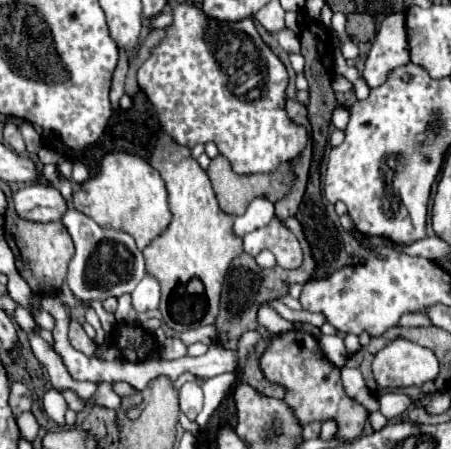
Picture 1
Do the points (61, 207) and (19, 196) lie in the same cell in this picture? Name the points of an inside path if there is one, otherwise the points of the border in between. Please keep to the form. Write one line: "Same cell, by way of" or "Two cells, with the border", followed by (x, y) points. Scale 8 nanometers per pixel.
Same cell, by way of (36, 196)

